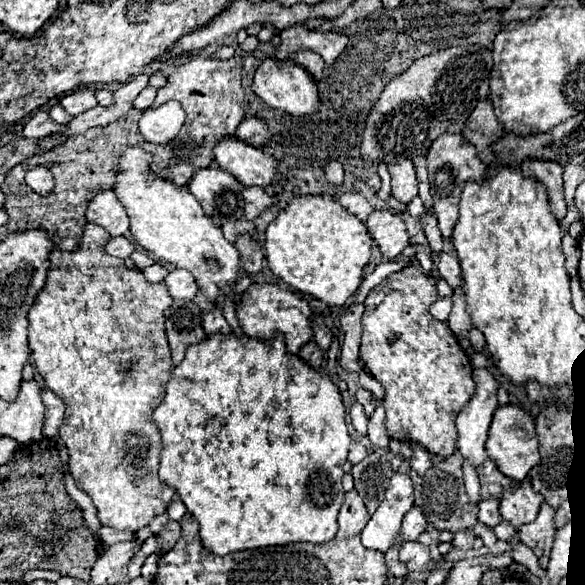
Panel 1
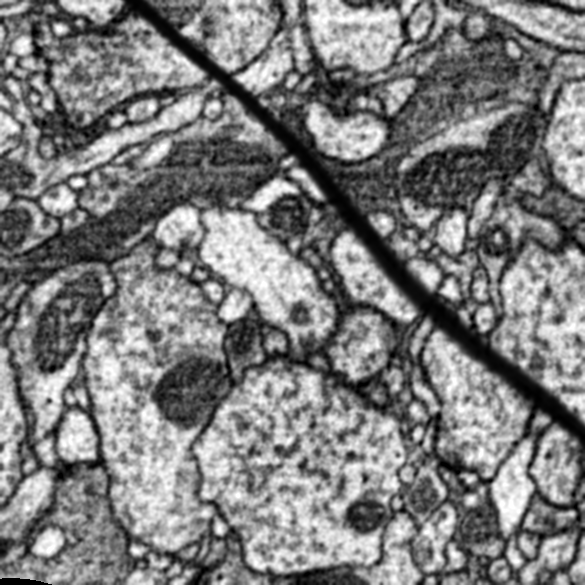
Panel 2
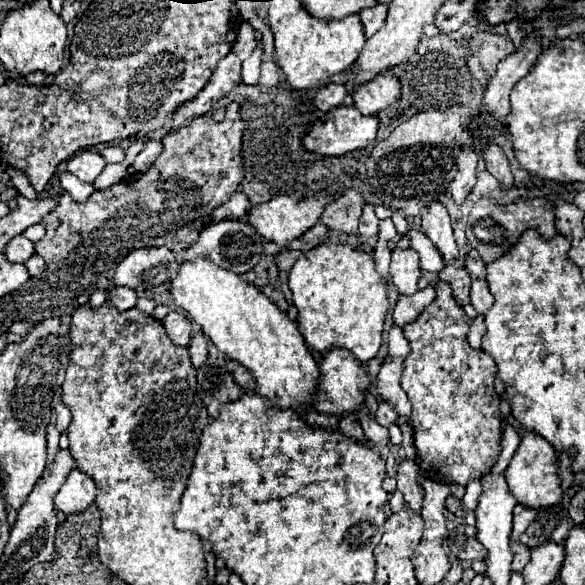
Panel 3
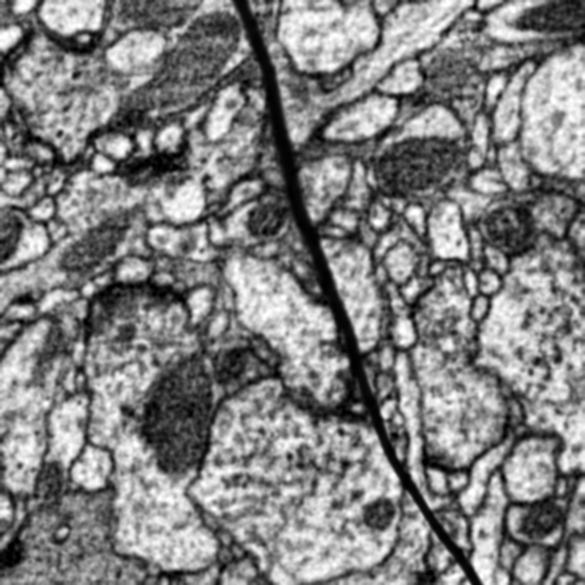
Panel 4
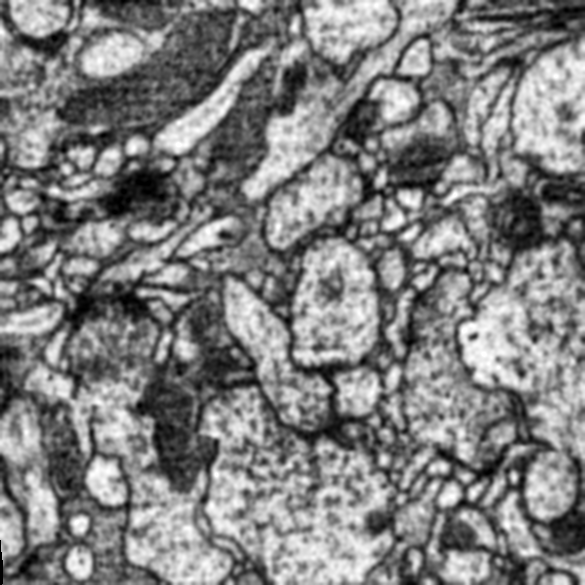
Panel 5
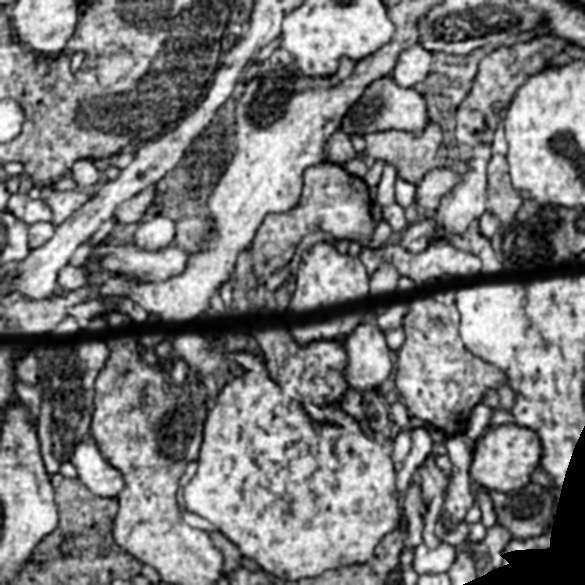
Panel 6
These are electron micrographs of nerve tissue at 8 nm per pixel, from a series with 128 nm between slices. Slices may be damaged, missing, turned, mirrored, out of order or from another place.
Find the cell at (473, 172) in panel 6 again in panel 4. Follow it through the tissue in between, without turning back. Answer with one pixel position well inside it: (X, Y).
(507, 116)

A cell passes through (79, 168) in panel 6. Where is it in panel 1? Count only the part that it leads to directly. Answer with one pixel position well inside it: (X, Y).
(80, 101)

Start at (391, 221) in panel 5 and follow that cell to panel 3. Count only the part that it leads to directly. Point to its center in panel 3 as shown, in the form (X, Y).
(368, 226)

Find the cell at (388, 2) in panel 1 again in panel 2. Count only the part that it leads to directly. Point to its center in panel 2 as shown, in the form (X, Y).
(477, 27)

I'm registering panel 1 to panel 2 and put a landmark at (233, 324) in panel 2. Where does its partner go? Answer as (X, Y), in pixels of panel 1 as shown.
(173, 308)

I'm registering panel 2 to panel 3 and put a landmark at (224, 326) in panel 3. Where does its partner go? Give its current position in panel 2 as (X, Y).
(257, 291)

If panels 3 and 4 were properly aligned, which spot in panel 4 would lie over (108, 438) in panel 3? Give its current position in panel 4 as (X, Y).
(124, 409)

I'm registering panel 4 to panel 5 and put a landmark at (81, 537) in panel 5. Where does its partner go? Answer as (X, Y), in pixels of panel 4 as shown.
(63, 524)

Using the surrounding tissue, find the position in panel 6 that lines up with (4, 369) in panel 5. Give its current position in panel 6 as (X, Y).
(32, 354)

